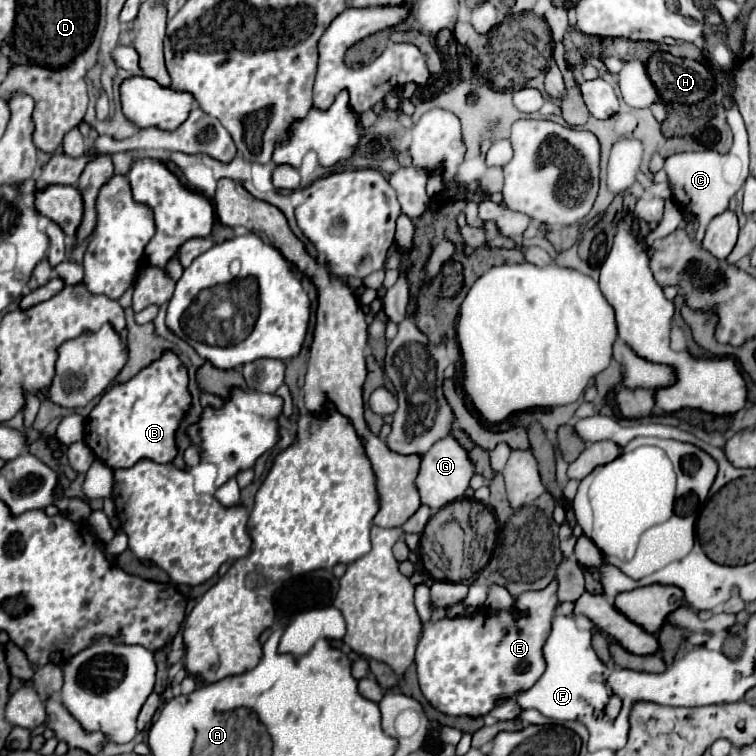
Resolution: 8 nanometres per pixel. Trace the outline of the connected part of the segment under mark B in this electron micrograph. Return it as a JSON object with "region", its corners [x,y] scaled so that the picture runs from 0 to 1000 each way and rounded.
{"region":[[[216,463],[208,476],[192,484],[168,508],[142,516],[112,558],[110,585],[139,616],[157,622],[173,619],[187,606],[229,611],[234,603],[231,571],[253,542],[250,495],[229,463]]]}

